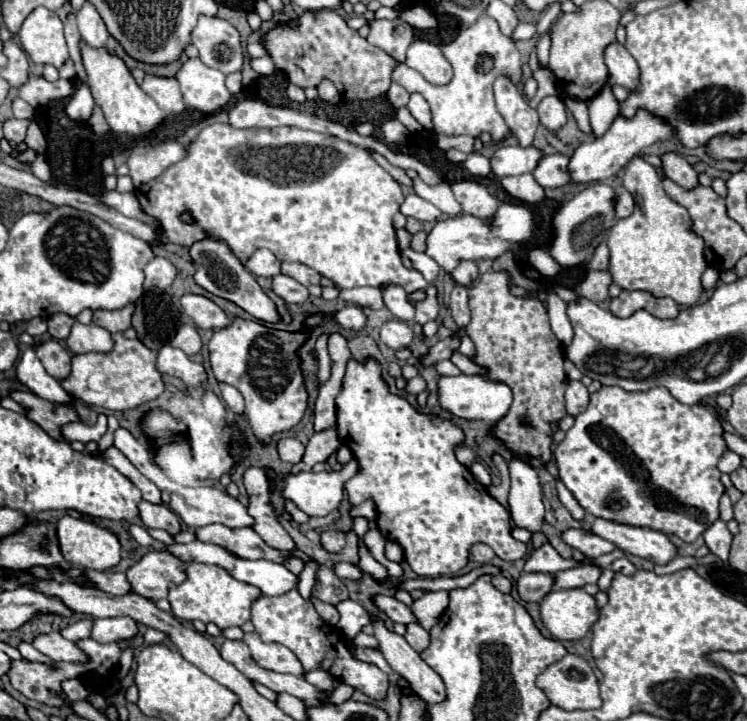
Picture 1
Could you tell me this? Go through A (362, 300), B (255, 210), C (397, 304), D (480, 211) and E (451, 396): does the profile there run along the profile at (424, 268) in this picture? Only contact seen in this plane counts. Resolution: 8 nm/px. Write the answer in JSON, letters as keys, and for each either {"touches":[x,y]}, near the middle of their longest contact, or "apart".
{"A":"apart","B":{"touches":[422,276]},"C":"apart","D":"apart","E":"apart"}

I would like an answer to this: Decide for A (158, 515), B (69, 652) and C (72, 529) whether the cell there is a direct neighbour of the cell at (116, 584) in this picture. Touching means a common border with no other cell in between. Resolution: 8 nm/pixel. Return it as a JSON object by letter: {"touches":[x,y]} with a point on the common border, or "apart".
{"A":"apart","B":"apart","C":{"touches":[98,570]}}

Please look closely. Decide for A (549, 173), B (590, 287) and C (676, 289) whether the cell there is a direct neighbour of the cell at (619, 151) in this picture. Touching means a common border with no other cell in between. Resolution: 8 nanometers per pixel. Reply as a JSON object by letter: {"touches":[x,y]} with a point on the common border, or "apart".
{"A":{"touches":[569,170]},"B":"apart","C":{"touches":[629,161]}}

